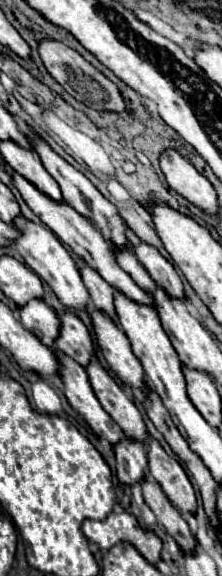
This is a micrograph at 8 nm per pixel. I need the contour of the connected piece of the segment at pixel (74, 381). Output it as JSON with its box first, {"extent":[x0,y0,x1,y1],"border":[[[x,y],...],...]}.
{"extent":[59,352,123,446],"border":[[[61,352],[59,362],[61,362],[61,380],[65,386],[65,398],[69,400],[69,404],[87,420],[87,424],[99,438],[105,438],[113,446],[115,442],[121,442],[123,430],[111,420],[111,416],[99,404],[89,384],[85,368]]]}

